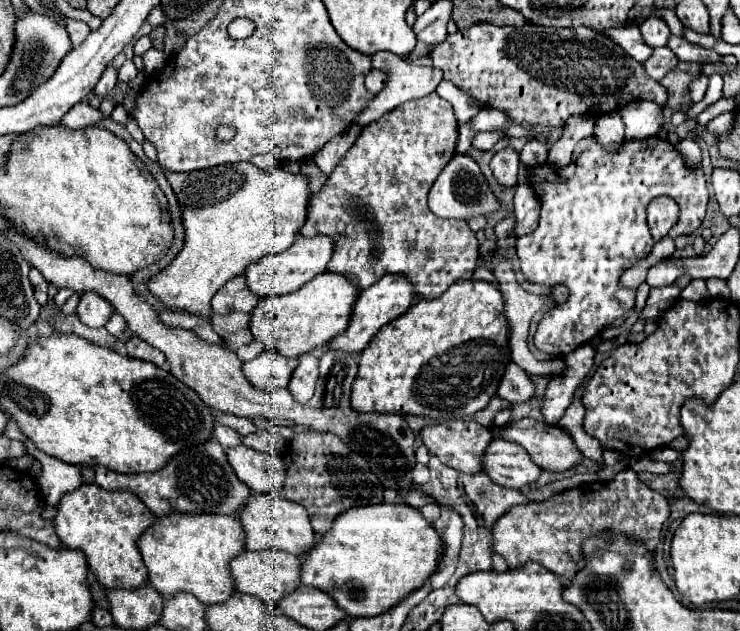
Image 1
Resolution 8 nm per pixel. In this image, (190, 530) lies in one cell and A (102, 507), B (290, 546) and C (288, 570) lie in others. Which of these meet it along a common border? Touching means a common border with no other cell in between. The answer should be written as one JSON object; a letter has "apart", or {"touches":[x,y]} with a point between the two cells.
{"A":{"touches":[140,552]},"B":{"touches":[243,531]},"C":{"touches":[229,568]}}

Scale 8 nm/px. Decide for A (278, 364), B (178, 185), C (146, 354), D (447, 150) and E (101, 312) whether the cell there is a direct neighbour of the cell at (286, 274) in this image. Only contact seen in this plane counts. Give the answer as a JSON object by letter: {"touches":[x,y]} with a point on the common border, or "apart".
{"A":"apart","B":{"touches":[271,253]},"C":"apart","D":{"touches":[327,236]},"E":"apart"}

